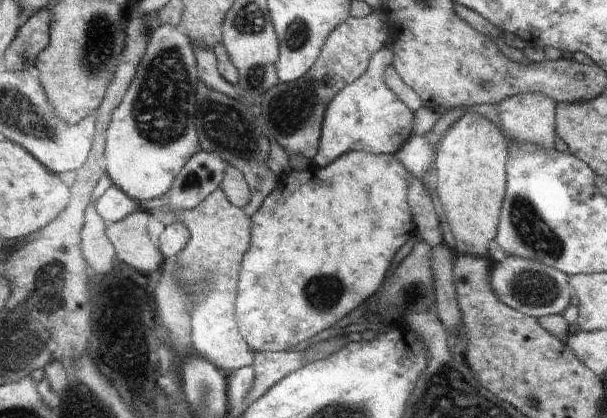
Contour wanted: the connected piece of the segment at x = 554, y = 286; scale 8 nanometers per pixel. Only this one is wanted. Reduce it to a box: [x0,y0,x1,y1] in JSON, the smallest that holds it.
[490,257,573,319]

